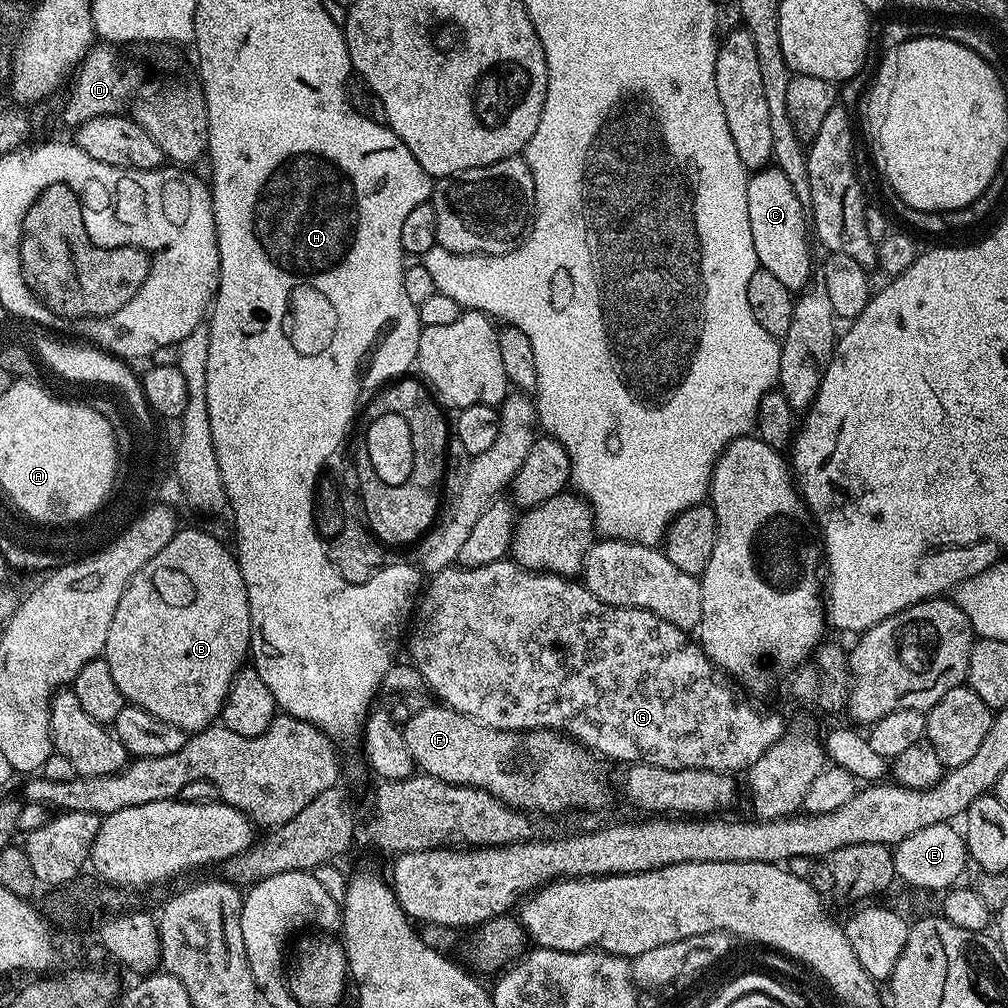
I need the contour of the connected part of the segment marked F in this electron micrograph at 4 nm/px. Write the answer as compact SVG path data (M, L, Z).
M432 702L429 708L420 708L408 721L403 721L402 731L413 765L423 775L433 776L447 784L481 788L506 802L506 806L518 808L521 812L556 816L571 808L600 808L608 800L608 784L600 777L601 761L589 749L570 742L567 735L553 732L551 728L539 728L537 732L507 732L480 724L466 714Z

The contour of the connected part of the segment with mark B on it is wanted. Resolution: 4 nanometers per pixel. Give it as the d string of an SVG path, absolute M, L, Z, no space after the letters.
M181 527L175 536L134 574L134 578L126 586L122 598L118 602L118 610L114 610L114 622L110 622L110 634L106 634L106 646L104 647L103 660L110 666L110 674L114 677L114 683L118 685L118 690L122 690L125 701L129 705L146 710L154 714L167 724L178 726L186 734L195 734L209 727L219 717L224 709L224 699L228 697L228 691L232 685L232 680L237 672L245 667L250 656L252 646L252 619L250 618L250 602L246 598L246 582L242 582L240 564L236 560L233 549L228 548L216 536L211 536L208 532L203 532L200 528Z

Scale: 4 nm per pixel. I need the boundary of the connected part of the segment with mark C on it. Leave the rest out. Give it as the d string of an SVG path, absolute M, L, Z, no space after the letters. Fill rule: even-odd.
M765 166L753 171L746 186L746 210L750 210L750 234L754 238L754 254L759 267L774 274L774 278L778 278L782 286L793 290L807 288L813 279L812 248L808 245L810 220L806 215L806 205L798 202L798 194L794 194L794 186L790 186L790 178L786 178L786 174L782 174L782 170L775 166Z

